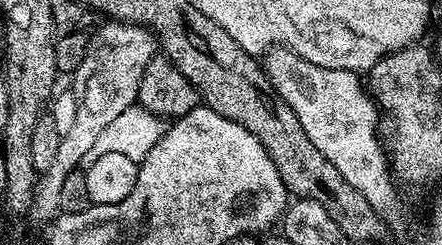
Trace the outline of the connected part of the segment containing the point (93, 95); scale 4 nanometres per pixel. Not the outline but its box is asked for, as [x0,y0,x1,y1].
[29,20,157,224]

